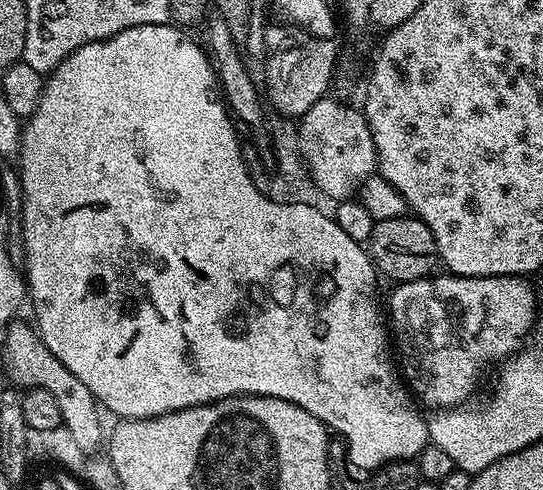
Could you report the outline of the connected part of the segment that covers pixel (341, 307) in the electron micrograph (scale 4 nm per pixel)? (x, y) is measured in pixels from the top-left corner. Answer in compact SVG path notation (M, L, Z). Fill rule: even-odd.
M172 22L167 24L139 24L133 28L122 30L105 40L95 40L89 44L84 44L66 57L45 79L44 92L40 95L40 104L33 116L27 117L26 123L23 125L18 153L18 161L20 160L18 173L24 198L25 252L23 263L26 267L28 266L28 272L26 268L26 292L30 297L30 304L32 300L33 310L36 311L34 324L39 331L41 340L50 350L50 354L54 354L54 358L58 358L58 362L62 362L62 366L66 366L66 370L70 370L70 374L74 374L74 378L78 378L78 382L82 382L82 386L86 386L86 390L90 390L90 394L96 399L97 405L103 406L105 409L108 407L114 415L120 416L116 418L145 420L194 406L215 404L217 400L229 400L231 396L269 396L286 402L294 402L294 406L302 406L302 410L314 414L314 418L321 420L325 428L331 430L335 435L337 432L338 435L345 436L348 439L349 446L352 447L353 462L360 468L368 468L364 470L375 470L397 460L412 460L419 457L421 450L430 443L428 421L425 413L422 414L416 409L417 401L410 395L409 389L404 386L400 388L399 382L392 380L392 362L394 366L394 360L393 357L391 360L390 357L384 356L386 316L382 311L381 297L380 300L376 297L378 269L373 264L371 255L366 251L365 245L354 242L354 238L348 237L342 231L342 226L338 226L338 222L329 213L327 216L326 213L319 212L312 204L279 204L278 201L271 200L266 193L260 192L261 185L252 179L252 173L248 170L248 163L244 160L242 143L240 144L239 138L236 137L235 126L237 127L237 125L234 123L233 117L226 114L225 101L218 98L218 81L212 61L207 51L197 41L196 45L188 35L189 33L185 29Z

